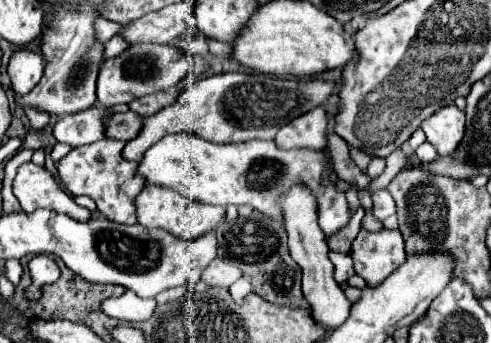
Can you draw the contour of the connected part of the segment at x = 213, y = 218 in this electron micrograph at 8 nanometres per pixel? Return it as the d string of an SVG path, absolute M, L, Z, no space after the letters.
M145 183L141 193L137 195L135 211L137 211L137 223L141 223L143 227L171 231L173 237L179 237L185 241L197 239L197 237L213 231L223 221L223 215L225 215L223 207L203 205L203 203L191 201L191 199L185 199L181 193L177 193L169 187L159 187L159 185L149 185L149 183Z

